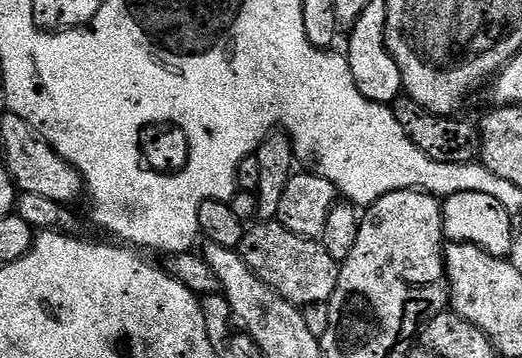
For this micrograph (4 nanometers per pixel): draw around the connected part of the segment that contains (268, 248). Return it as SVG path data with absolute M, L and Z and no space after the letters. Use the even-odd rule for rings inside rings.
M261 220L250 225L241 241L239 253L247 268L251 268L251 272L255 272L255 276L259 276L263 284L270 286L279 296L283 296L283 300L298 308L328 302L335 292L335 284L339 284L341 267L335 260L331 260L327 248L323 248L320 241L295 236L295 232L287 232L287 228L283 228L276 220Z

